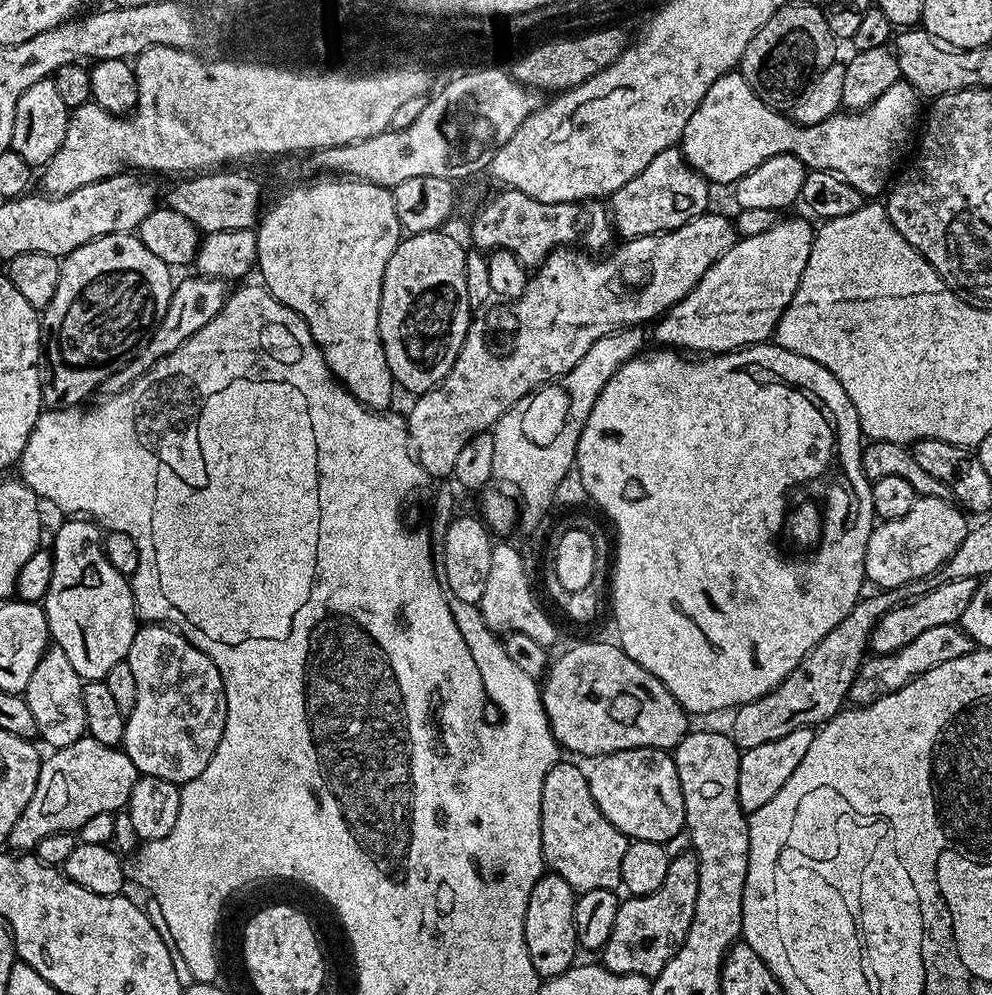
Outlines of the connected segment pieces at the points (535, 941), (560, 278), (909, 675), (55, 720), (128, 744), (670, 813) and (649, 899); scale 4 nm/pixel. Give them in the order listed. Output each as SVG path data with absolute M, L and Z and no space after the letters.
M555 874L541 876L534 890L530 890L530 898L526 902L524 937L530 962L537 976L541 978L562 974L577 963L578 945L574 930L574 906L577 895L570 882Z
M709 210L698 218L694 218L690 222L686 222L682 226L678 226L669 232L659 232L657 236L638 236L632 239L625 239L620 245L613 250L609 256L604 256L601 260L595 260L587 251L575 252L577 249L572 246L555 248L545 260L529 275L528 285L520 299L520 340L516 344L516 353L510 362L490 362L489 360L481 360L479 358L471 358L467 360L467 355L462 354L454 362L454 366L446 374L444 381L438 387L432 388L428 392L419 393L415 397L416 400L412 404L412 409L406 412L408 422L408 439L412 446L412 451L416 457L416 461L424 468L425 473L429 477L441 478L451 476L454 470L454 461L458 459L458 454L462 451L462 446L466 446L466 442L470 442L470 438L474 438L479 432L487 432L495 428L498 421L502 418L502 414L506 414L506 410L510 410L510 406L514 406L523 396L530 396L537 388L555 381L561 376L565 376L570 370L574 370L574 366L578 366L578 362L582 362L582 358L590 350L590 346L594 346L594 342L598 342L598 338L606 338L612 332L620 332L624 328L635 328L637 326L647 325L649 322L655 321L657 318L665 315L669 308L672 308L682 298L686 298L686 294L690 294L690 290L694 290L694 286L702 278L702 274L706 274L706 270L710 270L710 266L714 266L714 262L718 262L718 258L722 258L722 254L726 254L726 250L730 250L736 245L738 237L736 234L735 223L731 219L728 220L720 212Z
M959 623L944 626L933 626L918 634L912 642L907 642L901 649L884 655L869 655L856 672L856 681L850 686L848 700L853 705L872 704L878 698L886 698L886 694L894 694L894 690L902 690L914 678L934 670L934 666L943 666L945 662L954 662L954 658L966 658L974 651L972 639L964 633Z
M49 646L38 666L34 666L34 674L30 674L30 682L24 687L22 695L34 714L39 739L44 739L49 749L65 748L85 735L86 710L82 710L84 685L85 681L80 679L78 670L74 670L61 648Z
M145 623L137 627L134 642L130 642L128 665L138 682L138 699L134 710L126 713L123 752L134 762L140 776L162 778L183 786L198 778L210 762L226 726L226 694L218 666L202 650L198 650L180 632L163 624Z
M627 748L612 752L609 756L601 756L591 769L587 769L590 794L594 794L594 802L598 810L629 841L645 840L665 844L670 838L681 835L685 831L684 799L682 786L678 782L678 770L671 751L662 748Z
M691 851L681 856L673 856L668 861L666 882L654 890L649 896L628 896L621 899L618 918L614 918L614 930L610 930L610 938L602 949L602 963L614 974L638 974L655 978L657 974L674 958L674 954L682 946L686 934L690 930L690 922L694 922L694 906L698 902L698 862Z

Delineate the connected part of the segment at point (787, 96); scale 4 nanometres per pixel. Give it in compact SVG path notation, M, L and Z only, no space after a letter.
M788 2L772 15L758 34L754 34L754 38L750 38L750 46L746 46L742 54L738 71L762 102L784 110L814 78L818 78L818 74L822 74L822 70L826 70L826 66L834 63L832 47L834 41L830 26L826 26L824 12L812 4Z

